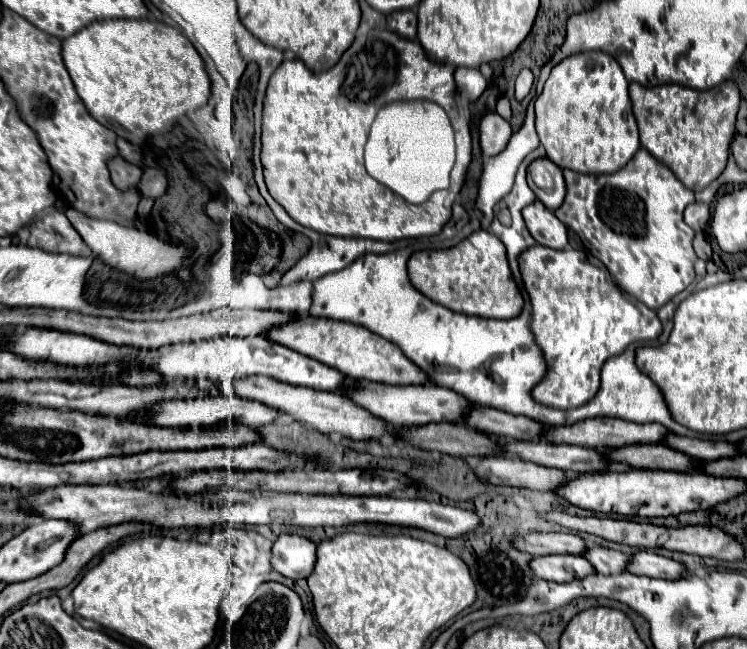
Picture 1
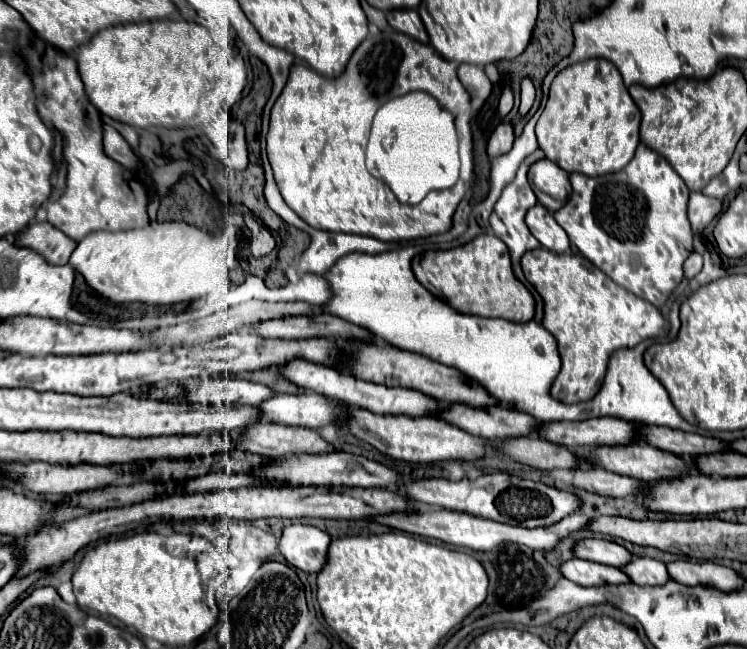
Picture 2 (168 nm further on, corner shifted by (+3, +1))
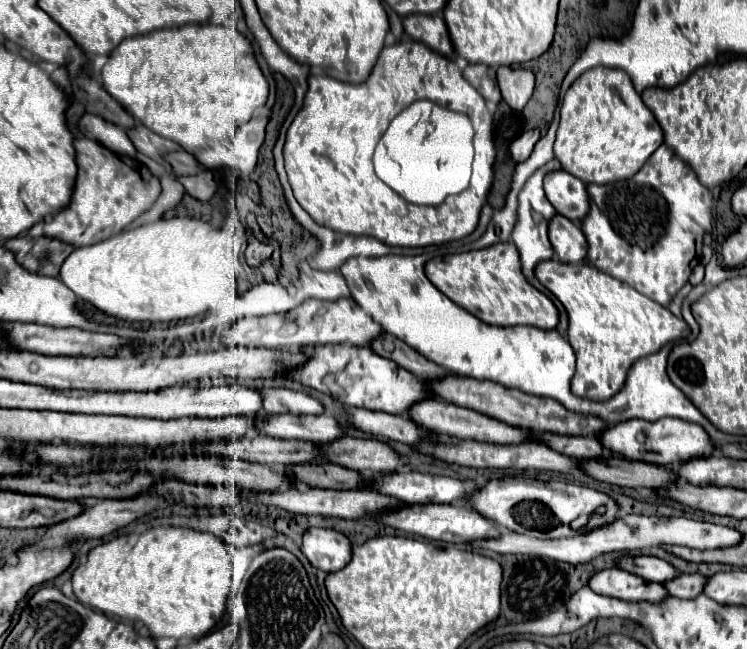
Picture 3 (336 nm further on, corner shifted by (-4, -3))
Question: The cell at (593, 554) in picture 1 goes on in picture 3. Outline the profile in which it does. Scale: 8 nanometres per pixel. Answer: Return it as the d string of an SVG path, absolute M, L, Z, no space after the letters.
M682 574L682 576L678 576L678 580L674 580L674 584L666 584L666 586L670 588L672 596L692 600L702 594L702 590L706 586L706 578L700 574Z

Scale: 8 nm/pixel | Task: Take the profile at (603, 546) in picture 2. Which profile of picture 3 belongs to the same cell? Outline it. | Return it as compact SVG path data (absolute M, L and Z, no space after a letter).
M622 556L618 560L618 566L636 576L642 576L644 580L660 582L660 584L680 576L680 570L676 570L670 562L654 558L654 556Z

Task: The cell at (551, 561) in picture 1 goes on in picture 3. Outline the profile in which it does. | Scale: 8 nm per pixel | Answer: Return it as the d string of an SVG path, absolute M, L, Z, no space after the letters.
M610 568L594 574L590 580L590 588L598 594L606 594L626 602L660 604L662 600L670 598L664 584L642 580L636 574L630 574L622 568Z

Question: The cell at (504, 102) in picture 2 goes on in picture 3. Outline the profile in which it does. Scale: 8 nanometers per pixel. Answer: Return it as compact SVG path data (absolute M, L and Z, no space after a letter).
M500 66L498 84L500 84L502 96L508 102L508 106L514 110L522 110L534 92L534 74L524 68Z

